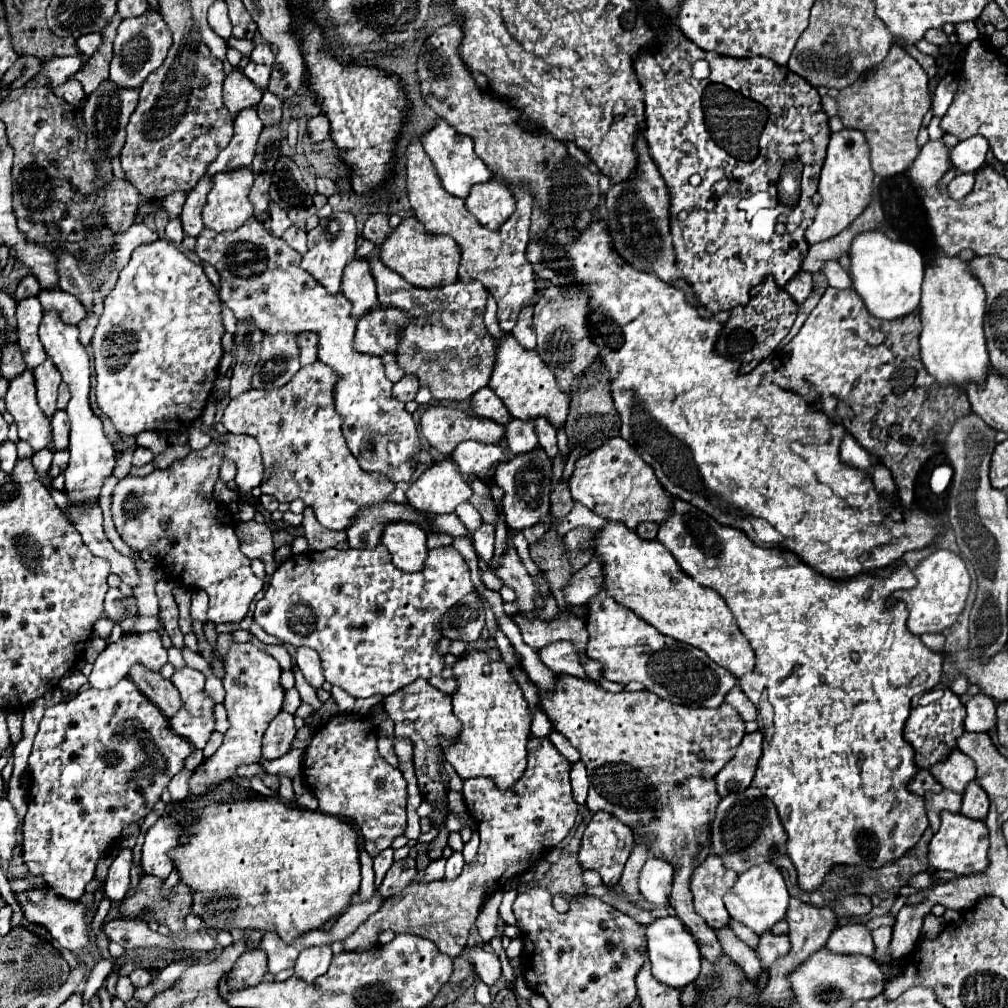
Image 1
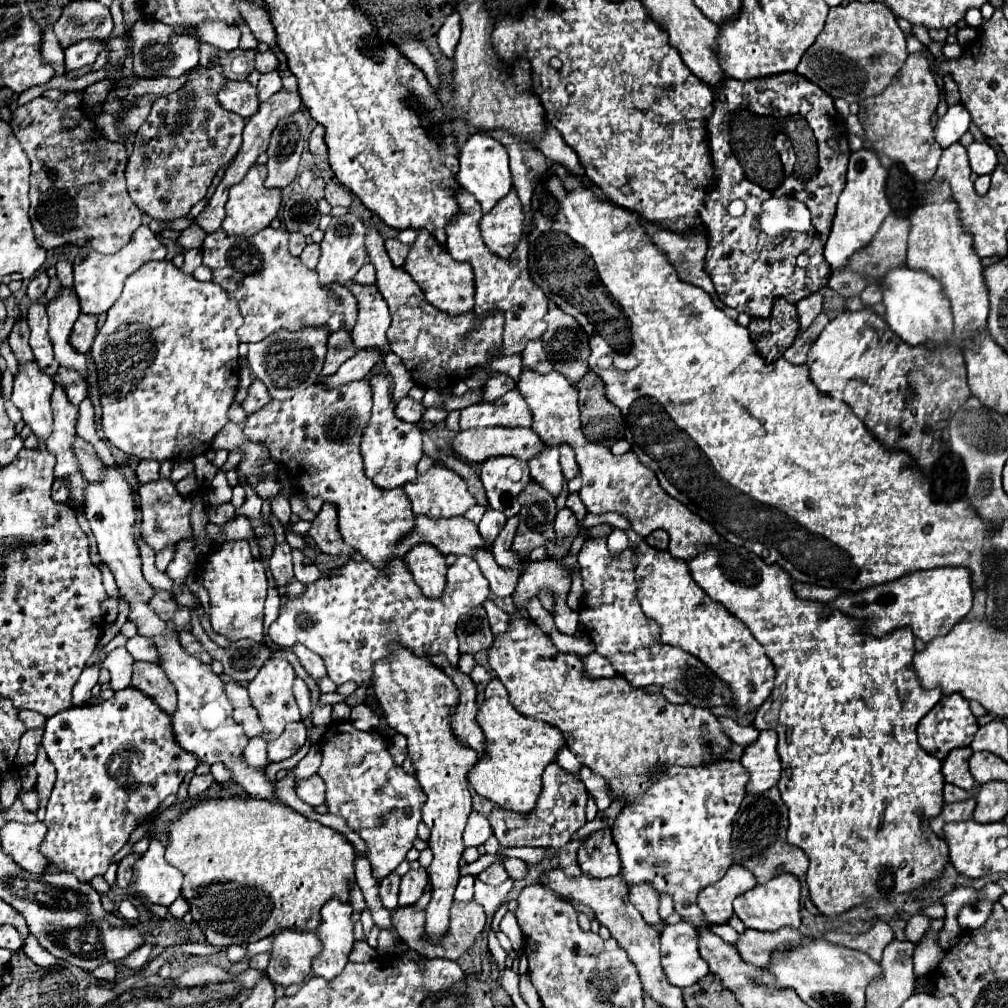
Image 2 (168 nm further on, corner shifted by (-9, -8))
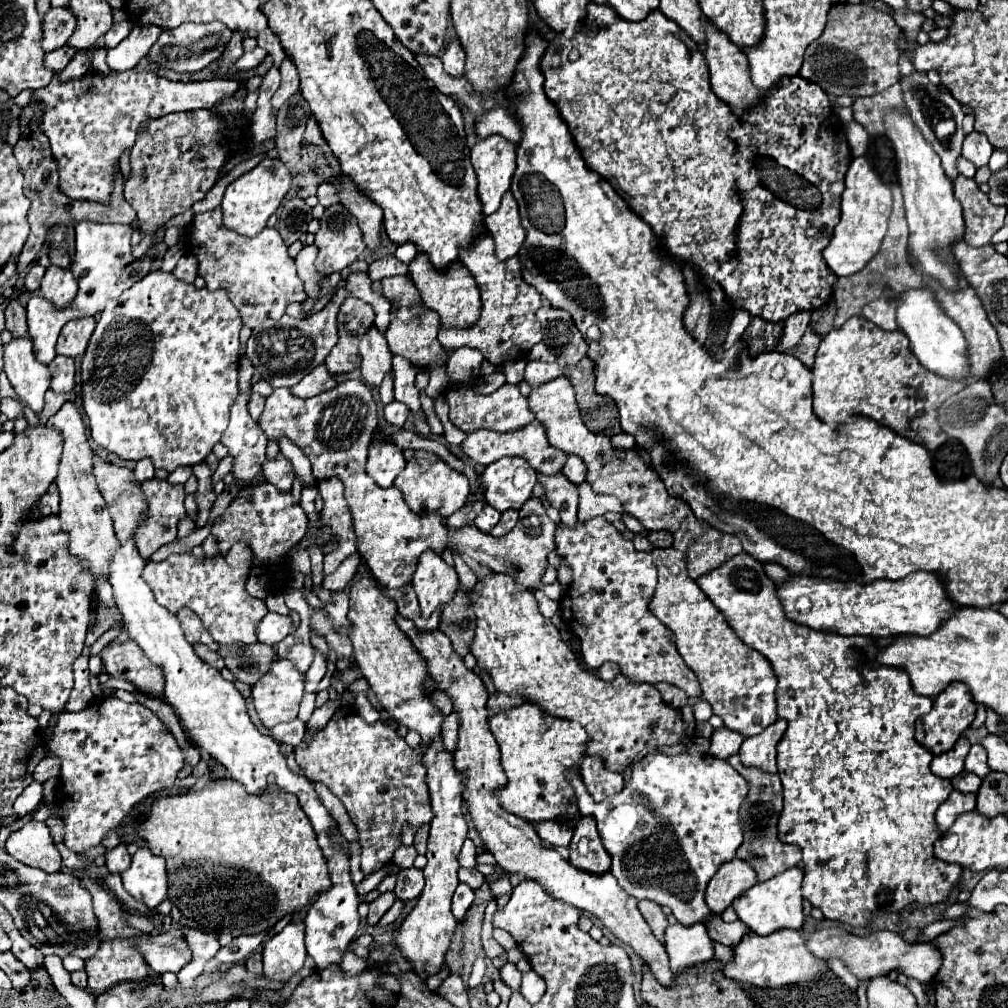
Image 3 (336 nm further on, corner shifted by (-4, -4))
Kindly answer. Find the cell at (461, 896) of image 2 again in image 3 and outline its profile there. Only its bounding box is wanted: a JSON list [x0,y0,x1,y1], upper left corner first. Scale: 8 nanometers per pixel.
[453,883,475,921]

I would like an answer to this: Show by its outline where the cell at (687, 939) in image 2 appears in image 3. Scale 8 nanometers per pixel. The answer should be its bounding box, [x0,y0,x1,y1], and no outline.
[665,923,713,973]

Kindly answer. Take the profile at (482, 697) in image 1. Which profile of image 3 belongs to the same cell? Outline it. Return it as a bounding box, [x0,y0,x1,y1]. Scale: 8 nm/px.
[489,703,587,821]

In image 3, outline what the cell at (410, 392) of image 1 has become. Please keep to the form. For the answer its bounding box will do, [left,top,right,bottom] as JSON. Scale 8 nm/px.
[385,401,409,427]

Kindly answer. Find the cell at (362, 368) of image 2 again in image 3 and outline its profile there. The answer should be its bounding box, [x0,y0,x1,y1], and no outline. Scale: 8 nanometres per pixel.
[291,365,337,397]

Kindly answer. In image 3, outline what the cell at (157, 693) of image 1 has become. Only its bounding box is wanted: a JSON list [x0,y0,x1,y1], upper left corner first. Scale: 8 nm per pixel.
[101,639,163,695]

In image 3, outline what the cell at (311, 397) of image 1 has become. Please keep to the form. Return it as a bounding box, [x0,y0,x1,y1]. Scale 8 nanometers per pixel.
[259,379,447,587]

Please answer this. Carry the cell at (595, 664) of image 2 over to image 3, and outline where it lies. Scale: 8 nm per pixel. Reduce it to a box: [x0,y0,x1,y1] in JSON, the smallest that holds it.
[597,663,619,681]

